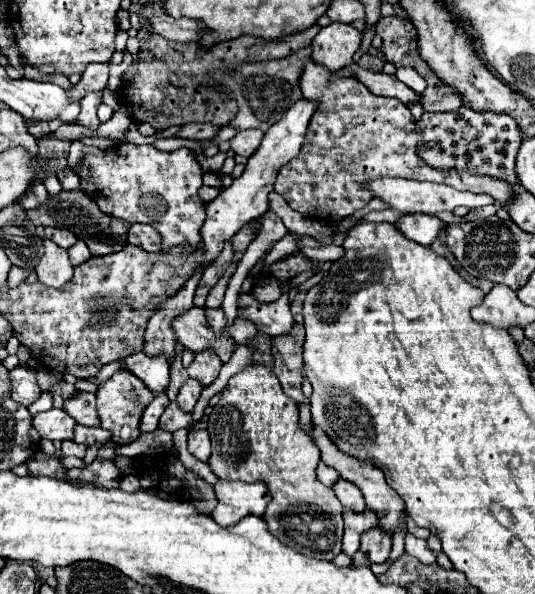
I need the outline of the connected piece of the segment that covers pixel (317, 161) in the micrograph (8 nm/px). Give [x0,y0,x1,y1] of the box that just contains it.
[274,60,514,224]

